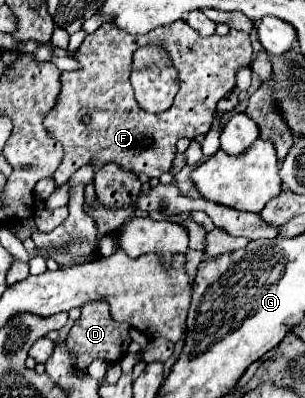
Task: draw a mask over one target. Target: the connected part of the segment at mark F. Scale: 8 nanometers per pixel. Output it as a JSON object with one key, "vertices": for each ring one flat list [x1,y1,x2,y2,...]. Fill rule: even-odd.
{"vertices":[[175,21,171,25,157,27,157,31,149,31,147,35,129,35,125,31,117,31,117,27,113,27,113,23,101,25,93,35,87,35,85,41,81,43,81,47,75,51,73,59,79,63,79,69,61,73,61,93,45,117,47,133,53,139,61,141,63,149,65,149,65,157,53,175,56,184,66,183,71,175,83,165,91,165,95,171,99,171,109,161,115,161,123,171,133,173,137,177,141,173,145,173,147,177,161,177,163,173,171,171,173,159,177,155,175,143,181,137,193,139,193,137,209,131,211,117,215,113,219,99,223,99,235,87,235,73,241,67,249,67,251,55,253,55,251,35,237,31,237,29,231,29,223,37,217,33,211,37,201,37,185,21],[143,45,155,45,155,47,161,47,163,51,167,51,169,59,179,75,179,93,177,93,173,105,163,113,143,111,133,95,133,87,129,81,131,59,133,59,133,53]]}

